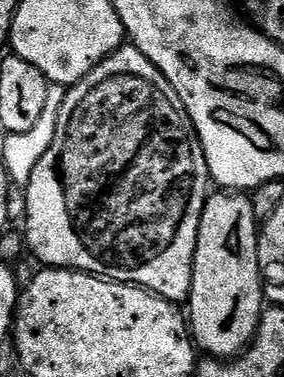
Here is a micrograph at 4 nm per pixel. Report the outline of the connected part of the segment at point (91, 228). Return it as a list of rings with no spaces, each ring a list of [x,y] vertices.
[[[123,46],[112,56],[107,56],[92,69],[83,80],[71,84],[66,89],[64,106],[60,106],[60,118],[56,122],[56,138],[48,146],[48,154],[36,162],[32,178],[25,185],[26,192],[26,232],[24,240],[34,251],[43,265],[51,268],[73,268],[76,272],[89,272],[91,276],[101,276],[120,284],[136,284],[147,288],[158,296],[171,302],[186,302],[190,298],[190,287],[194,277],[194,255],[200,230],[200,218],[206,205],[206,198],[211,191],[212,181],[208,162],[204,158],[202,143],[190,111],[184,106],[180,94],[168,82],[168,78],[138,48]]]

